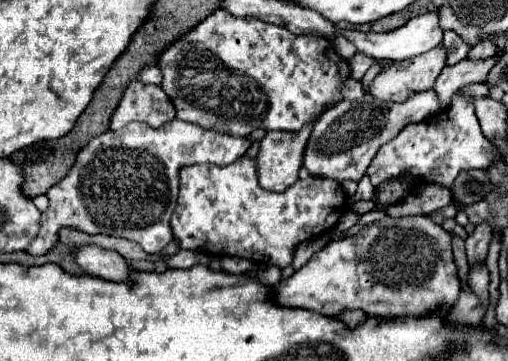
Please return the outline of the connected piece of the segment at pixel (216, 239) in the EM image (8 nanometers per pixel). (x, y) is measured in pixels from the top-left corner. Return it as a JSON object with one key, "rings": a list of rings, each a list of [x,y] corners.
{"rings":[[[244,157],[226,167],[184,167],[180,171],[180,197],[172,215],[172,229],[182,249],[236,255],[284,269],[292,263],[298,243],[330,231],[344,211],[346,193],[334,179],[310,175],[282,193],[272,193],[258,185],[254,159]]]}

